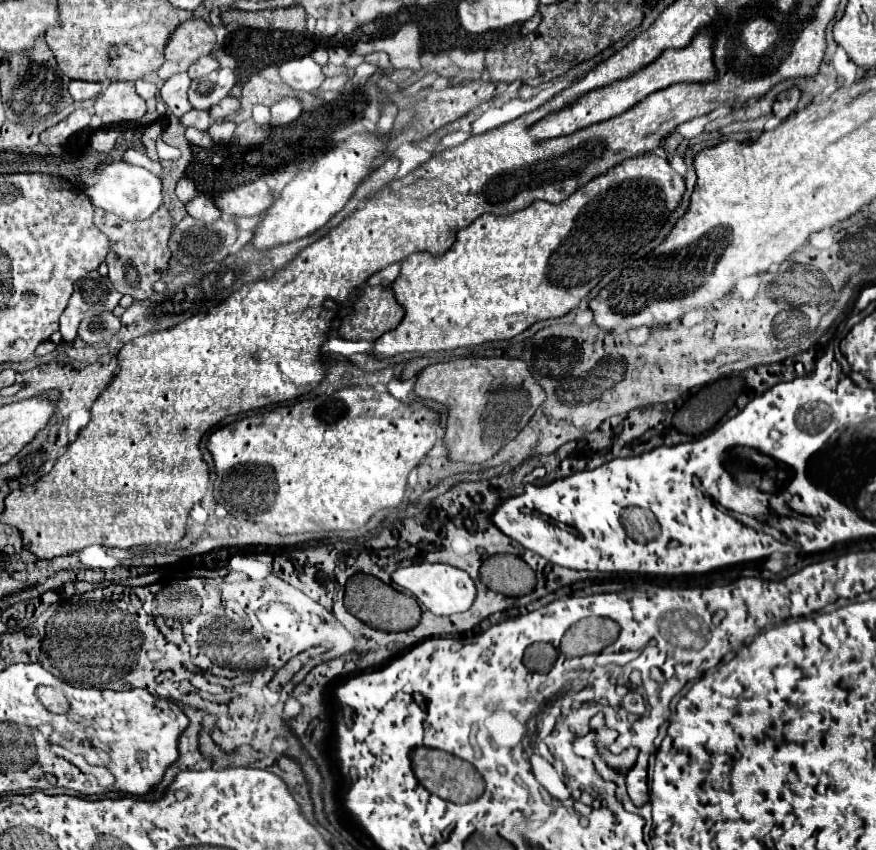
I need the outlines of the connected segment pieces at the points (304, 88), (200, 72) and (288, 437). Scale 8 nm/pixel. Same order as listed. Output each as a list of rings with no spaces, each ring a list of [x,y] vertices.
[[[311,56],[289,60],[279,66],[281,80],[295,92],[311,92],[323,84],[321,66],[313,62]]]
[[[203,56],[203,58],[199,58],[197,62],[193,62],[191,66],[189,66],[189,70],[187,70],[187,74],[189,74],[189,78],[199,78],[199,76],[205,76],[207,72],[213,72],[215,68],[219,68],[219,64],[217,64],[217,60],[213,58],[213,56]]]
[[[361,386],[343,388],[339,392],[333,392],[331,396],[317,396],[311,400],[301,400],[295,404],[277,406],[273,410],[261,410],[261,412],[243,416],[235,422],[229,422],[227,426],[217,428],[209,436],[207,448],[215,460],[215,472],[217,472],[213,496],[221,506],[227,508],[229,514],[233,514],[237,518],[247,518],[253,522],[263,522],[267,528],[271,528],[283,536],[285,534],[301,534],[301,532],[321,532],[321,530],[359,530],[361,526],[367,524],[367,520],[377,510],[399,506],[399,502],[403,500],[405,488],[407,488],[407,476],[433,448],[433,444],[437,440],[439,426],[441,426],[439,414],[425,408],[423,404],[419,404],[419,402],[403,404],[401,400],[393,398],[389,392],[377,392],[375,388],[361,388]]]

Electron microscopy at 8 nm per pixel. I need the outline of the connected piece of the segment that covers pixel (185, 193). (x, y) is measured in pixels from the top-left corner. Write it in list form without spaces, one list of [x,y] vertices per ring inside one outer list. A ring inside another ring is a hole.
[[[181,176],[179,182],[177,182],[177,196],[179,200],[185,204],[187,200],[191,200],[191,196],[195,196],[197,190],[195,190],[195,184],[189,176]]]

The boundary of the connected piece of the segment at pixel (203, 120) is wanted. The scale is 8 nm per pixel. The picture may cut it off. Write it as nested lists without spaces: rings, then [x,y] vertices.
[[[191,110],[185,116],[181,116],[183,126],[195,126],[197,130],[207,130],[211,126],[211,118],[205,110]]]

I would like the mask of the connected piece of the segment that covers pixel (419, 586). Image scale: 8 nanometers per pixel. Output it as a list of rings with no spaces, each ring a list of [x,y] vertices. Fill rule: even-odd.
[[[415,564],[407,568],[399,568],[391,574],[393,582],[399,584],[401,588],[409,590],[425,608],[429,608],[437,616],[449,616],[449,614],[459,614],[471,608],[473,598],[475,598],[475,584],[467,576],[467,572],[453,568],[449,564]]]

